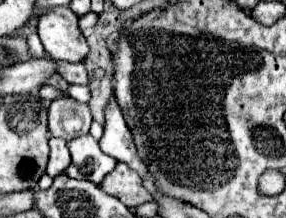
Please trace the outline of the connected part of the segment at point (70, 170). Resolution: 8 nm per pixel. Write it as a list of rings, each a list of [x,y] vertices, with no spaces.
[[[91,135],[77,137],[67,143],[71,151],[71,165],[65,169],[65,173],[73,179],[91,179],[93,183],[101,183],[107,173],[117,167],[117,161],[109,155],[105,155],[99,147],[99,143]]]

